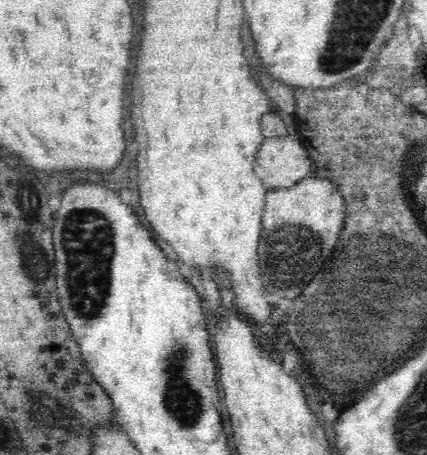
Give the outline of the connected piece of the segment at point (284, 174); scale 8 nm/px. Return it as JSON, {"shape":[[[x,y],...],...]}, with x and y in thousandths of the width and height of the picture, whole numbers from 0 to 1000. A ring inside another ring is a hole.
{"shape":[[[679,297],[670,303],[621,305],[614,325],[602,336],[602,347],[597,380],[628,420],[637,415],[681,415],[710,391],[735,382],[728,347],[698,299]]]}

